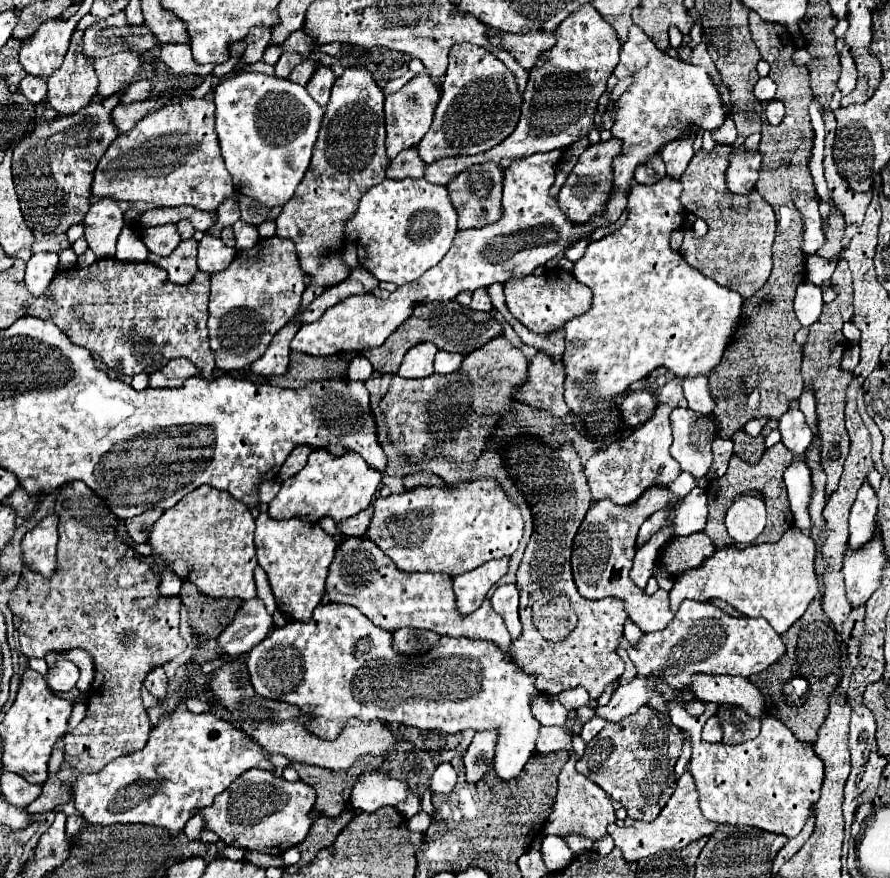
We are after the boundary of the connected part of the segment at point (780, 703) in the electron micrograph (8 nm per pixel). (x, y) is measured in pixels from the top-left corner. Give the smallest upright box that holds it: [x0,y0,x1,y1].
[750,599,848,743]

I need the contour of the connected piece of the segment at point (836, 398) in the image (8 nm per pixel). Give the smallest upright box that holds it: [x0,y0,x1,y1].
[802,259,854,495]

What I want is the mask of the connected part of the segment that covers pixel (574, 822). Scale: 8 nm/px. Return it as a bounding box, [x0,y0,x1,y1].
[544,753,616,841]

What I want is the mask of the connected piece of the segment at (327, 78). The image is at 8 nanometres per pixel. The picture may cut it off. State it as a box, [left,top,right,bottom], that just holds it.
[306,63,334,107]

